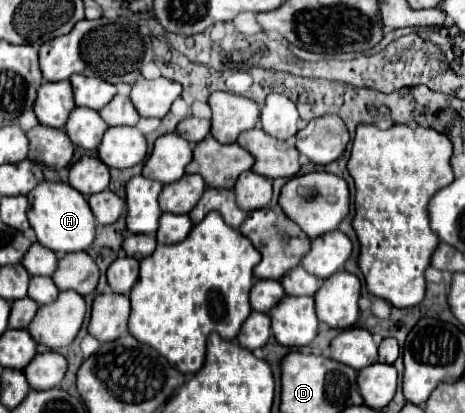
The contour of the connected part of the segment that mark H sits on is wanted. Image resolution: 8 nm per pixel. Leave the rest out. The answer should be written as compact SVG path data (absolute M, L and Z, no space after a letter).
M44 180L28 194L28 200L30 200L28 220L42 246L54 250L60 258L68 252L80 252L92 246L96 238L96 218L88 206L88 200L70 184Z

